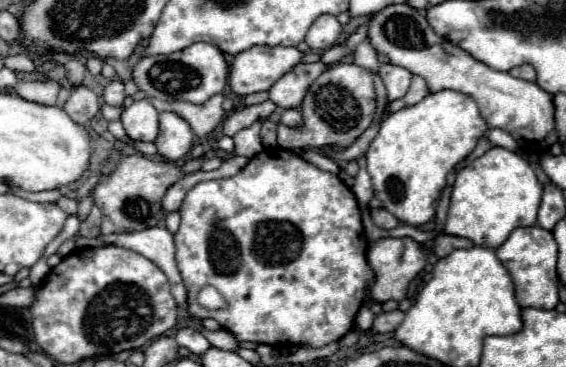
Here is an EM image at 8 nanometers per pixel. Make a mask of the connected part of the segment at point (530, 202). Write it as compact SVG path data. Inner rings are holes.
M490 148L484 156L470 160L456 176L444 232L470 238L474 244L498 248L514 228L534 226L542 198L542 184L532 166L516 152Z

